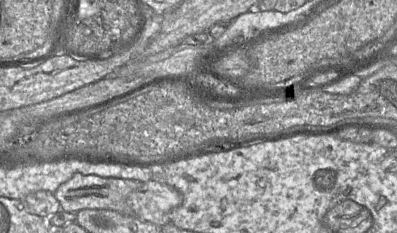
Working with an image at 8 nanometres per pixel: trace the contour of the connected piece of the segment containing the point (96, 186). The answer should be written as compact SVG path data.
M75 173L68 181L58 187L54 192L54 196L65 212L77 213L83 209L108 209L124 215L134 215L128 205L128 196L140 185L141 182L129 179Z

